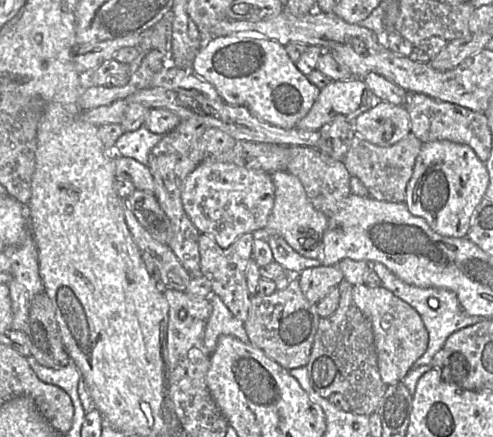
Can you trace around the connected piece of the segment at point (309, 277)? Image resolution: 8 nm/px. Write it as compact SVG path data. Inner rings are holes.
M337 264L320 265L307 268L298 274L299 286L306 299L312 304L318 304L329 292L337 288L344 280L342 270Z

